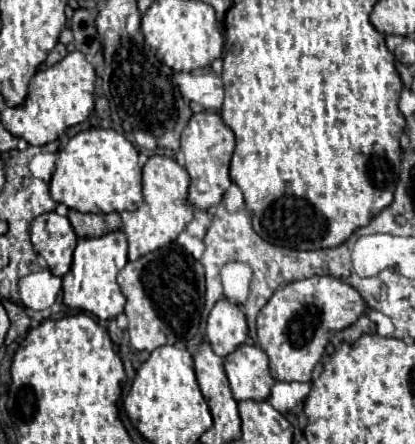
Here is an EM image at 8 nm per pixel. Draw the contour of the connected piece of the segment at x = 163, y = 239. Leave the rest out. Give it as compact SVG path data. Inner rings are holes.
M153 155L143 167L143 205L137 211L123 211L123 231L129 241L129 261L165 247L175 241L177 235L193 219L193 205L189 203L189 177L187 171L169 157Z

